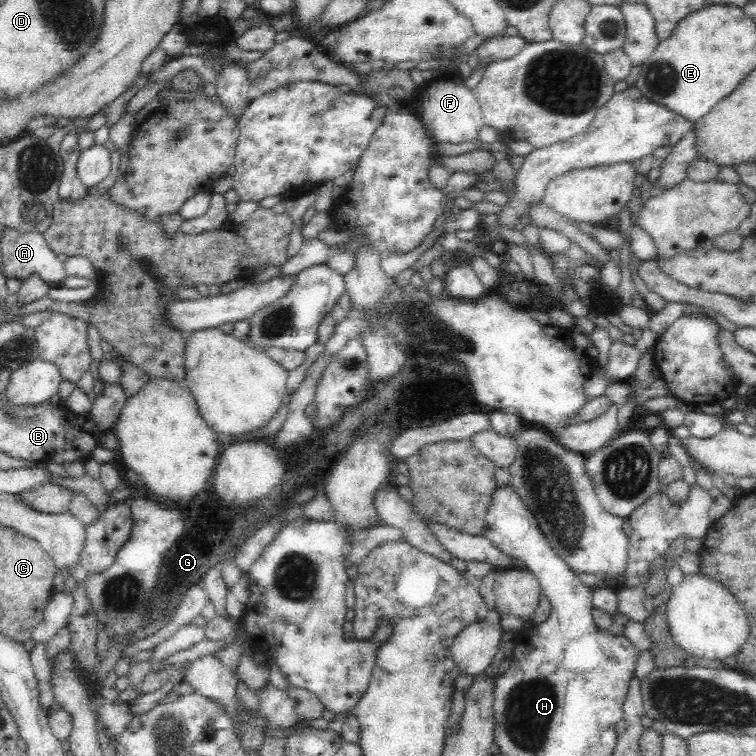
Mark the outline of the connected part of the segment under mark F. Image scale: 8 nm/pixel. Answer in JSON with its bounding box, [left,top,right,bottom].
[422,81,485,144]

